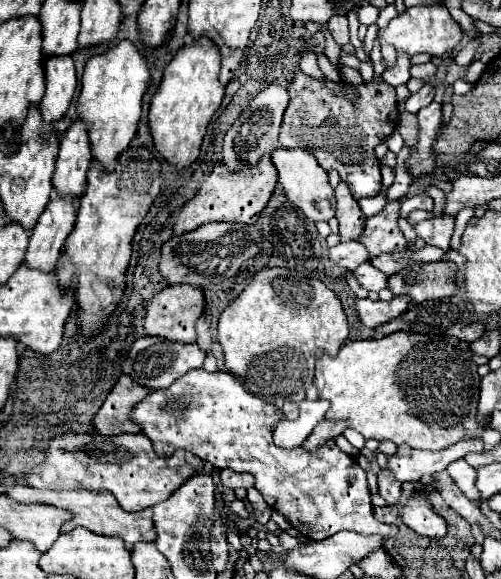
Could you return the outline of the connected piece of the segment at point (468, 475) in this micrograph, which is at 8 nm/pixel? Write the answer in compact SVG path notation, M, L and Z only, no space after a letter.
M457 459L455 463L451 463L447 467L447 471L469 500L481 502L480 493L475 487L475 469L471 465L467 465L465 459Z

